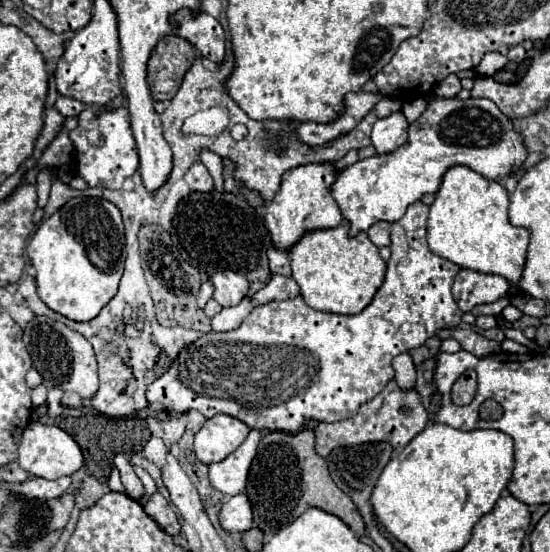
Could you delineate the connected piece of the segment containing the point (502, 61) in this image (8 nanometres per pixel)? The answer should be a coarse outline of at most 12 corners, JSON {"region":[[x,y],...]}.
{"region":[[488,52],[474,68],[476,76],[494,76],[508,58]]}

